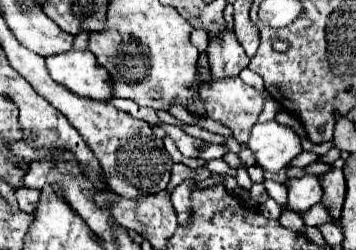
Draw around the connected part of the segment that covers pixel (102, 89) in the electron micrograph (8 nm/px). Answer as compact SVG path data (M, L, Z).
M71 50L67 54L49 56L45 62L51 78L69 92L97 102L109 102L115 98L109 72L97 64L97 58L93 58L91 50Z

